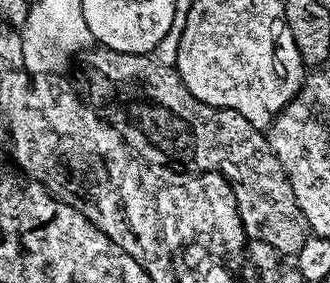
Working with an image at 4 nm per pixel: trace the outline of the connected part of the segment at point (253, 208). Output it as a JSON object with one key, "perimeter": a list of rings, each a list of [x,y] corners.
{"perimeter":[[[93,46],[80,53],[80,60],[81,80],[85,83],[83,96],[94,109],[101,110],[114,96],[118,106],[159,151],[174,156],[181,164],[212,166],[229,182],[249,240],[267,242],[267,246],[285,258],[296,257],[297,252],[303,250],[303,242],[307,242],[311,234],[309,223],[288,187],[273,188],[273,180],[285,180],[285,171],[262,129],[251,126],[251,122],[233,108],[216,108],[199,102],[199,98],[187,90],[176,67],[160,58]]]}

